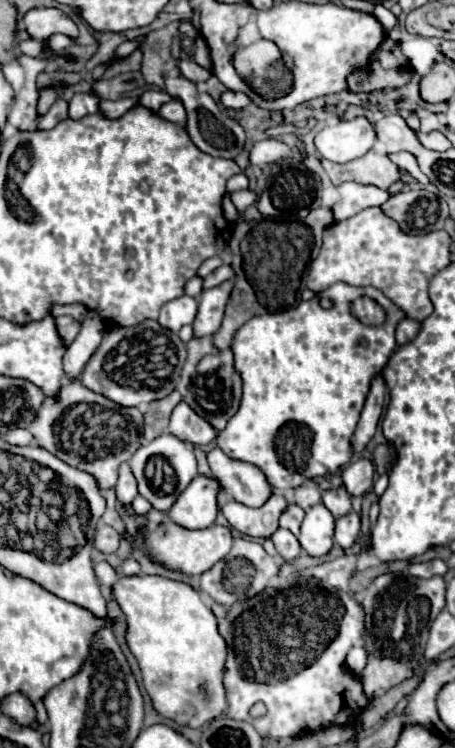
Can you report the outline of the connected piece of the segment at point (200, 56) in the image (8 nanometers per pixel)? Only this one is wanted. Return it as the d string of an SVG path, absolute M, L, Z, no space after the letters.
M201 36L197 38L197 44L195 44L195 62L211 70L211 58L209 58L209 50L207 50L207 44L205 44L205 40L203 40Z

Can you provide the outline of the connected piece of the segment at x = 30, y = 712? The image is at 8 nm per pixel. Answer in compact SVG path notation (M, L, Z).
M15 692L11 696L5 696L1 700L1 710L3 710L3 714L11 716L13 720L17 720L19 724L25 724L25 726L35 724L35 720L37 720L35 706L21 692Z

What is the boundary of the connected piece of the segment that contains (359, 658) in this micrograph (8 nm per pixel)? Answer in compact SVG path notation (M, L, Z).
M353 646L351 652L347 654L347 660L345 660L351 674L359 674L363 670L365 662L367 662L367 654L365 654L365 650L361 646Z

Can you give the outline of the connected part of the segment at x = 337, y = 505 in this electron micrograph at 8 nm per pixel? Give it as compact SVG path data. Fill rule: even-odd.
M331 488L323 492L323 504L325 508L333 514L333 518L341 518L345 514L351 512L351 496L347 494L347 490L341 488Z

